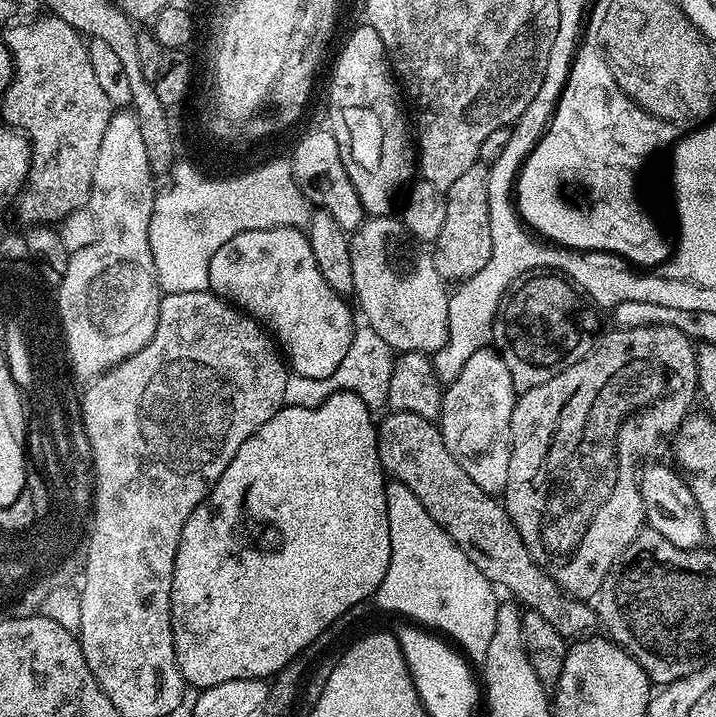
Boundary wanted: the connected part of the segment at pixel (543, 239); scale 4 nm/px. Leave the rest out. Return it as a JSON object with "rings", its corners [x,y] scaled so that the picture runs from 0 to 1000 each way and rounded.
{"rings":[[[922,167],[922,173],[933,173],[933,179],[939,179],[939,195],[933,195],[933,201],[911,201],[911,212],[905,212],[905,218],[899,218],[899,223],[894,223],[894,229],[888,229],[888,240],[883,240],[883,279],[888,279],[888,290],[894,290],[894,296],[899,296],[899,301],[905,301],[905,307],[911,307],[911,312],[916,312],[916,324],[922,324],[922,329],[927,329],[927,340],[933,340],[933,351],[927,351],[927,357],[922,357],[922,363],[911,363],[911,368],[899,368],[899,363],[883,363],[883,357],[872,357],[872,351],[860,351],[860,346],[821,346],[821,340],[788,340],[788,335],[777,335],[777,329],[765,329],[765,324],[760,324],[760,318],[749,318],[749,312],[743,312],[743,307],[737,307],[737,301],[732,301],[730,287],[715,283],[715,301],[721,305],[721,318],[726,318],[726,329],[732,329],[732,335],[737,335],[739,343],[747,346],[760,346],[760,351],[788,351],[788,357],[793,357],[793,363],[832,363],[832,357],[855,357],[855,363],[866,363],[866,368],[872,368],[872,374],[877,374],[877,379],[883,379],[883,385],[905,385],[905,391],[933,391],[933,385],[927,382],[927,374],[936,368],[939,360],[947,357],[944,343],[950,338],[950,326],[941,321],[944,318],[944,293],[936,285],[922,285],[922,273],[930,265],[933,254],[927,254],[925,248],[925,229],[936,220],[944,218],[944,204],[955,201],[957,195],[966,194],[973,190],[972,181],[964,179],[953,179],[944,176],[941,170],[930,170]]]}

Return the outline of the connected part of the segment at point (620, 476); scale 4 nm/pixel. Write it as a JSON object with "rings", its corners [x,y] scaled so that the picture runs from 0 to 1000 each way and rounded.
{"rings":[[[885,455],[853,462],[849,464],[845,462],[834,473],[827,490],[818,494],[818,499],[802,505],[802,510],[791,510],[791,516],[785,516],[785,522],[774,522],[768,533],[757,533],[757,538],[746,538],[722,551],[715,579],[712,667],[707,667],[707,678],[701,688],[704,710],[712,717],[723,745],[729,745],[729,756],[735,756],[735,767],[740,767],[740,778],[746,778],[746,784],[751,784],[751,789],[757,789],[760,798],[768,801],[774,812],[779,812],[786,826],[803,831],[807,837],[820,838],[825,838],[838,824],[841,812],[862,775],[874,762],[880,762],[880,756],[885,756],[885,750],[902,731],[888,636],[883,632],[881,622],[870,619],[866,614],[922,614],[926,608],[937,609],[953,587],[968,573],[966,556],[973,556],[975,552],[972,485],[969,476],[958,466],[953,466],[953,460],[941,455]]]}

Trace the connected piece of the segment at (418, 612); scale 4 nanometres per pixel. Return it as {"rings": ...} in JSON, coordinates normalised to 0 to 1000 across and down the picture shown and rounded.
{"rings":[[[543,707],[547,766],[539,806],[534,806],[522,833],[524,847],[536,854],[571,859],[571,866],[608,879],[627,894],[638,893],[644,900],[637,898],[655,922],[673,923],[684,902],[684,890],[690,890],[694,821],[676,805],[673,795],[645,773],[628,745],[623,745],[623,739],[617,739],[617,734],[612,734],[592,709],[575,707]]]}

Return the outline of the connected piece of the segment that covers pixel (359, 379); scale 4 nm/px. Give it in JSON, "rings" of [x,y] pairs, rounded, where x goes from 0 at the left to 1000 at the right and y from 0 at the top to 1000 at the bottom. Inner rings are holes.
{"rings":[[[513,452],[501,453],[493,462],[490,480],[480,491],[478,505],[473,506],[472,515],[466,516],[466,522],[453,529],[439,529],[406,520],[397,544],[397,562],[404,568],[437,569],[448,565],[455,555],[469,547],[492,547],[500,550],[518,572],[529,573],[529,569],[535,570],[542,561],[545,523],[549,522],[552,498],[549,485],[542,483],[522,459]]]}

